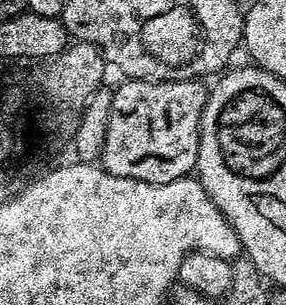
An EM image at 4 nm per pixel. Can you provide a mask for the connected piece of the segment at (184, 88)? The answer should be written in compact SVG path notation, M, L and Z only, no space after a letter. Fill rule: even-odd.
M201 78L187 80L134 80L116 85L111 102L111 118L107 138L103 142L100 167L119 178L135 178L139 182L175 182L175 178L190 175L197 167L201 115L209 97L209 88Z

